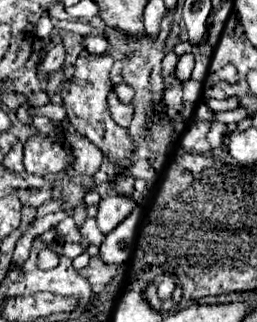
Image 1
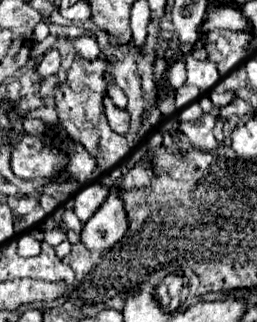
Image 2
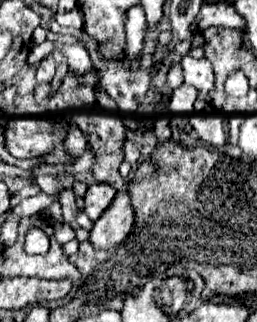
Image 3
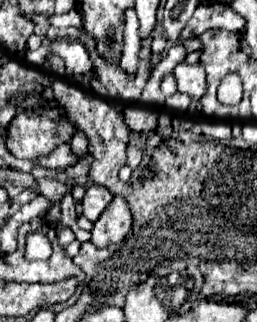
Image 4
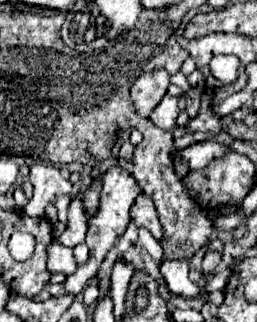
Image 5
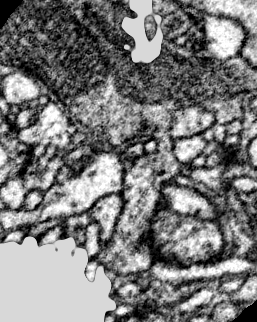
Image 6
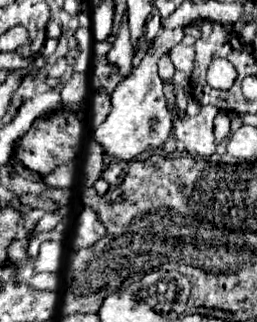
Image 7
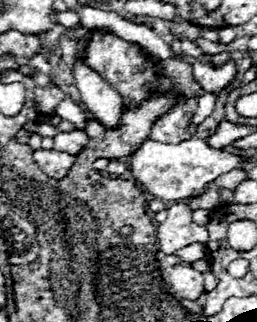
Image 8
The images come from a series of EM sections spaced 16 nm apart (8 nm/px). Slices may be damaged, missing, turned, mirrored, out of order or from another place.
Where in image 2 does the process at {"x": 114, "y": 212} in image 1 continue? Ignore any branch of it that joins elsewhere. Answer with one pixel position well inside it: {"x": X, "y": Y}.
{"x": 89, "y": 198}

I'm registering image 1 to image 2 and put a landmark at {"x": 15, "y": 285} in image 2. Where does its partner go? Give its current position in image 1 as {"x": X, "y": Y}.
{"x": 32, "y": 299}

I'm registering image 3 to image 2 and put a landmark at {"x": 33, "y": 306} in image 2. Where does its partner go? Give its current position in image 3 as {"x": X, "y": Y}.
{"x": 39, "y": 304}

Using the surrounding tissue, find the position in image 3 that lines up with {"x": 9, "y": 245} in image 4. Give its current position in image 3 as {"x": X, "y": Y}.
{"x": 8, "y": 238}

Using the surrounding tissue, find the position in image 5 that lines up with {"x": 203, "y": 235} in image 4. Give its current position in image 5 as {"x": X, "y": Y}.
{"x": 58, "y": 76}

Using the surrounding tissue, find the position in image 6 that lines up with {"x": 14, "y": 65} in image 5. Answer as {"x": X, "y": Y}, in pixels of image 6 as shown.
{"x": 103, "y": 14}

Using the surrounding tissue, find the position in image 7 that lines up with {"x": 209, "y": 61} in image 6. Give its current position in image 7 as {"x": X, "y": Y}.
{"x": 119, "y": 288}

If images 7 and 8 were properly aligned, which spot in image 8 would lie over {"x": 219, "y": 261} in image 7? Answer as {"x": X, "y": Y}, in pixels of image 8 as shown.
{"x": 63, "y": 287}

